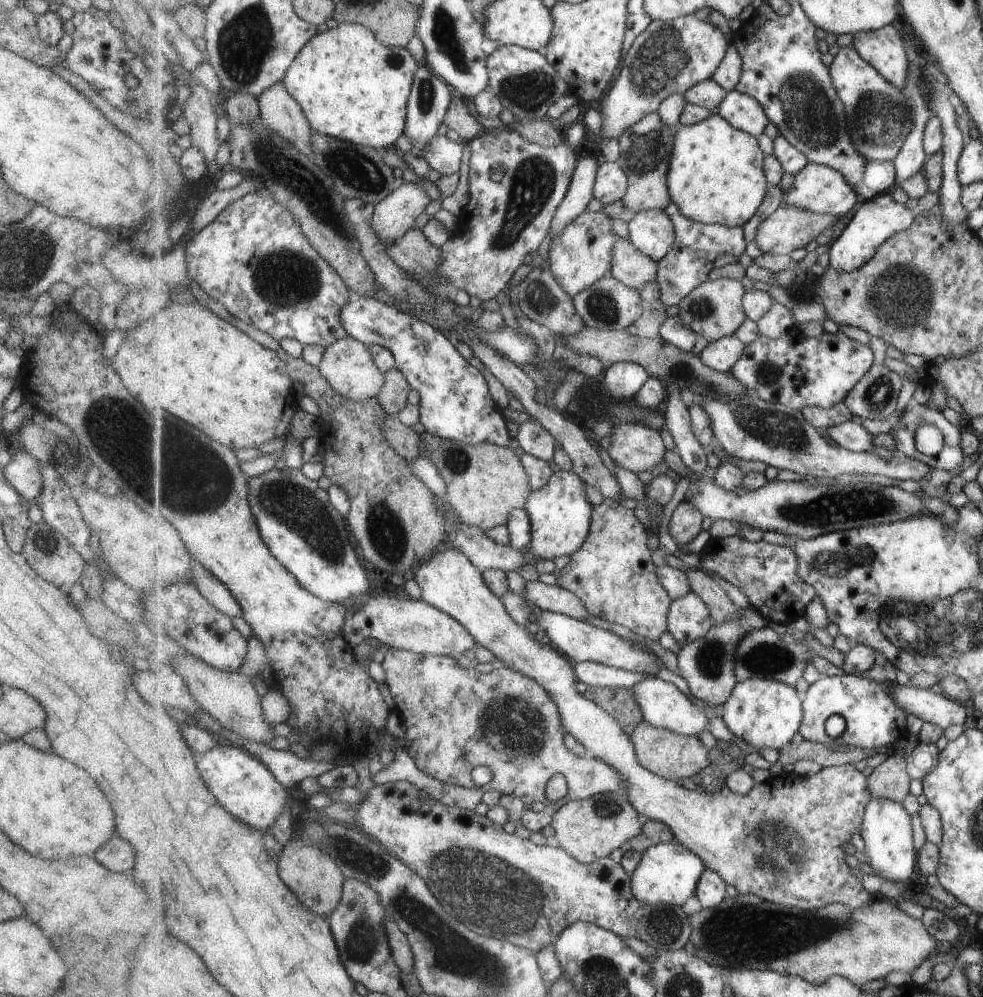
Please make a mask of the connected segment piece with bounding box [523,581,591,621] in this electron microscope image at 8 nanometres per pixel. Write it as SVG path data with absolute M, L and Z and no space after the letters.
M538 581L526 582L523 594L535 610L551 610L551 612L559 612L585 621L591 616L583 600L577 594L561 586L547 586Z

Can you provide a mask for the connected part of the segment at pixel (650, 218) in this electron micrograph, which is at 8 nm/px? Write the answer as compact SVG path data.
M663 210L627 215L628 239L652 260L661 261L675 244L675 226Z

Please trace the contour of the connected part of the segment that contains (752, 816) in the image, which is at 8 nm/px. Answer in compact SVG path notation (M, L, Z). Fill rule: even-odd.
M447 539L442 550L413 568L412 574L422 591L422 600L461 622L475 636L479 645L488 649L501 665L529 674L533 680L545 686L559 706L566 733L583 745L588 755L609 762L615 770L621 772L627 782L627 796L639 810L639 814L644 819L667 824L673 830L676 840L689 850L697 852L707 864L707 869L717 872L727 885L739 888L739 892L743 894L755 894L782 907L805 911L819 910L831 904L845 904L857 909L877 897L869 894L859 877L851 872L845 852L845 844L851 843L853 834L862 832L865 812L873 800L871 791L868 790L868 777L861 770L853 765L823 767L808 778L793 772L782 772L765 783L755 784L753 790L745 795L736 794L728 787L719 792L698 792L694 788L681 786L677 781L662 778L640 764L633 737L625 734L617 718L599 706L597 700L588 699L577 692L578 677L574 662L551 646L551 643L537 642L535 636L527 632L527 628L515 622L502 597L494 594L485 582L484 571L475 566L465 552L453 546L453 542Z

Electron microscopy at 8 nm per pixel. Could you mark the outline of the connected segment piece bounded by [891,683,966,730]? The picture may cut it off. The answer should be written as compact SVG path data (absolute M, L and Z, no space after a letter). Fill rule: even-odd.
M897 683L897 686L891 684L891 694L909 715L914 715L925 723L935 724L942 730L961 725L966 719L965 704L957 703L957 700L948 698L943 693L935 694L930 689Z

